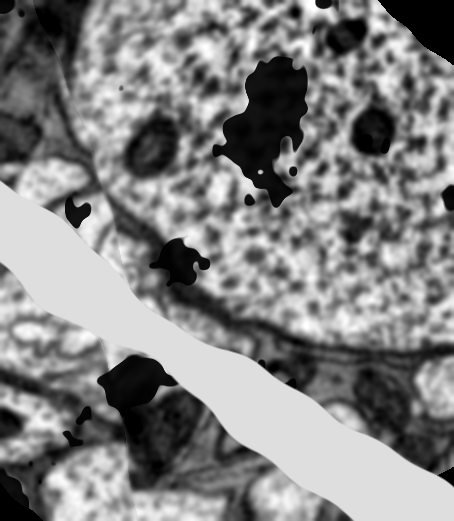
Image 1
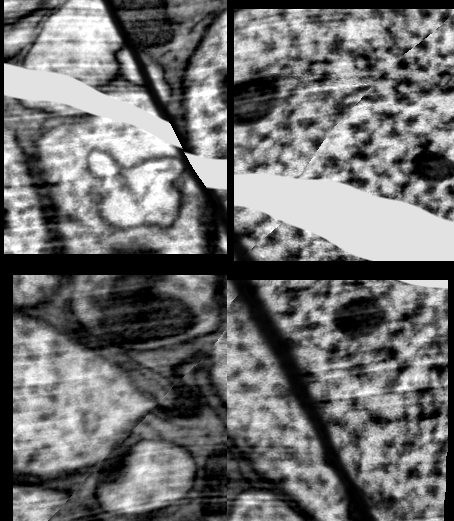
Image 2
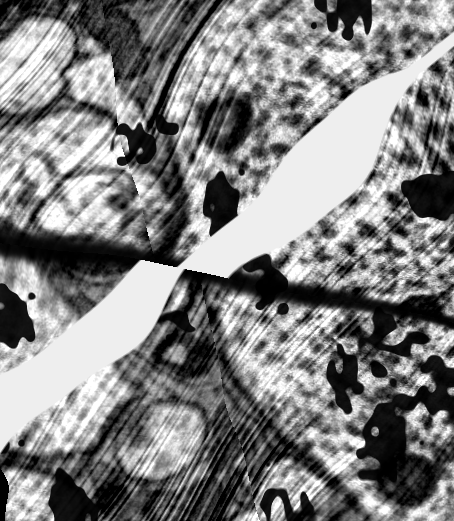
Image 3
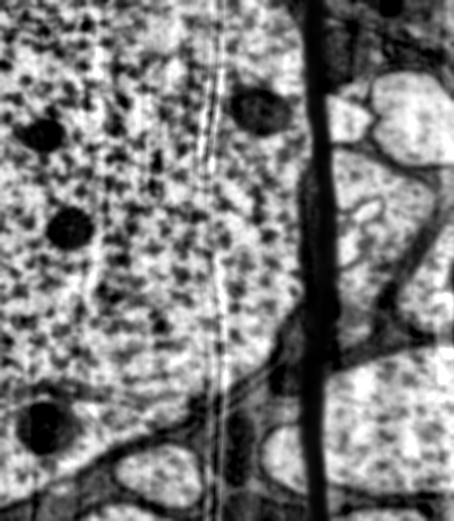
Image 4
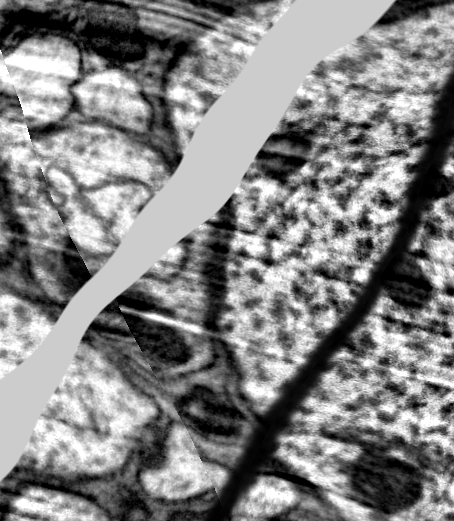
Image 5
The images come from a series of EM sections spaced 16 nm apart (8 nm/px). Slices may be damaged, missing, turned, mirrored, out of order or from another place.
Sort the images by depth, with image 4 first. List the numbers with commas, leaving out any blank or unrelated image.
4, 5, 2, 3, 1

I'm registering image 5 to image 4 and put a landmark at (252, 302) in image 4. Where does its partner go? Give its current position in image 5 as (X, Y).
(270, 348)

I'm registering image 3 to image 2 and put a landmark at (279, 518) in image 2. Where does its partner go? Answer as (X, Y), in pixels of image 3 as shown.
(301, 482)

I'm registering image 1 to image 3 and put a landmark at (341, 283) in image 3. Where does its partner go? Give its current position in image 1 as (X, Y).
(291, 157)

